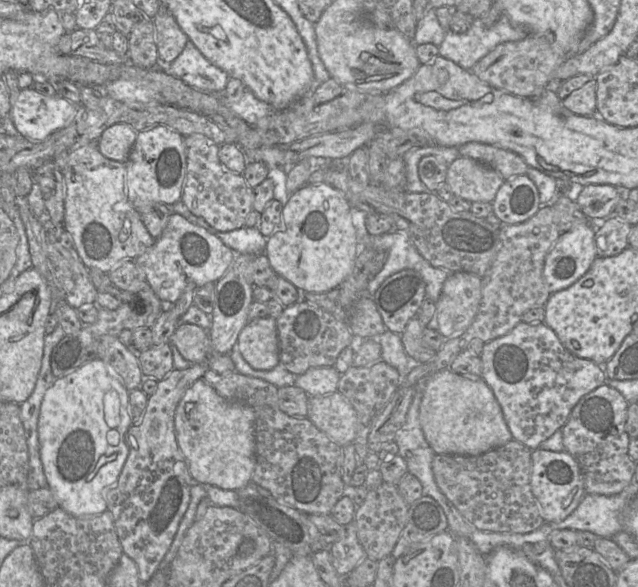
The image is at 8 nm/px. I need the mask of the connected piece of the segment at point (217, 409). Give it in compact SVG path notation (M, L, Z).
M199 379L177 405L174 429L195 483L224 490L238 490L250 483L255 467L255 414L251 407L224 399Z

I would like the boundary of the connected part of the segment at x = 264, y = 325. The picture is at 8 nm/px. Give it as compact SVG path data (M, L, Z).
M269 316L255 319L238 336L239 351L255 370L268 371L280 363L276 322Z

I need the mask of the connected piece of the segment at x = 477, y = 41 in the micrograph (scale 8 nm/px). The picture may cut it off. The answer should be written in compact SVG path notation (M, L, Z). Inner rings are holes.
M502 15L502 17L490 27L486 27L481 18L472 19L469 29L464 33L455 33L451 30L447 30L442 43L438 46L439 56L451 60L465 70L470 70L497 45L504 42L522 40L528 35L530 35L530 33L527 30L513 24L506 15Z

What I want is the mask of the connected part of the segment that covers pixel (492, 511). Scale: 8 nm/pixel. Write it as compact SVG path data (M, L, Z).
M511 439L477 456L435 454L432 472L440 491L479 530L528 534L545 523L530 486L531 454L531 449Z

